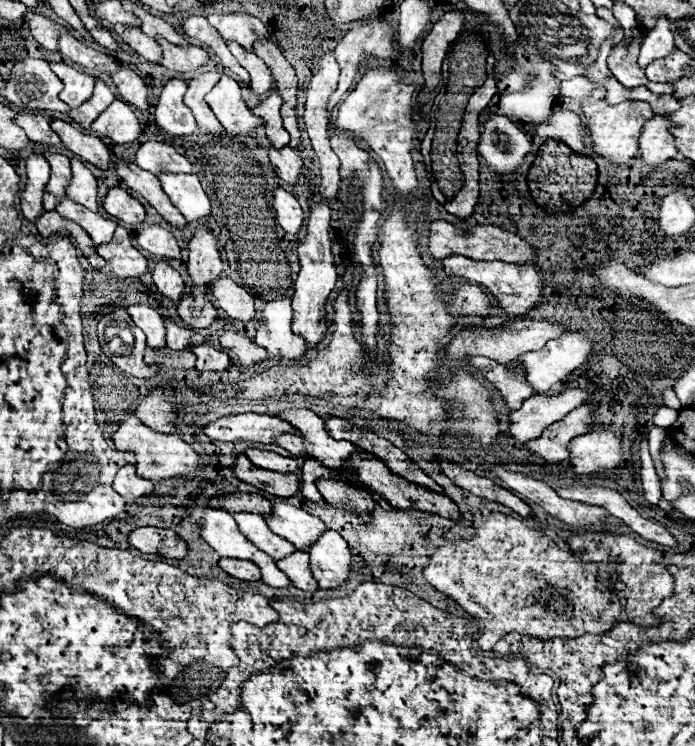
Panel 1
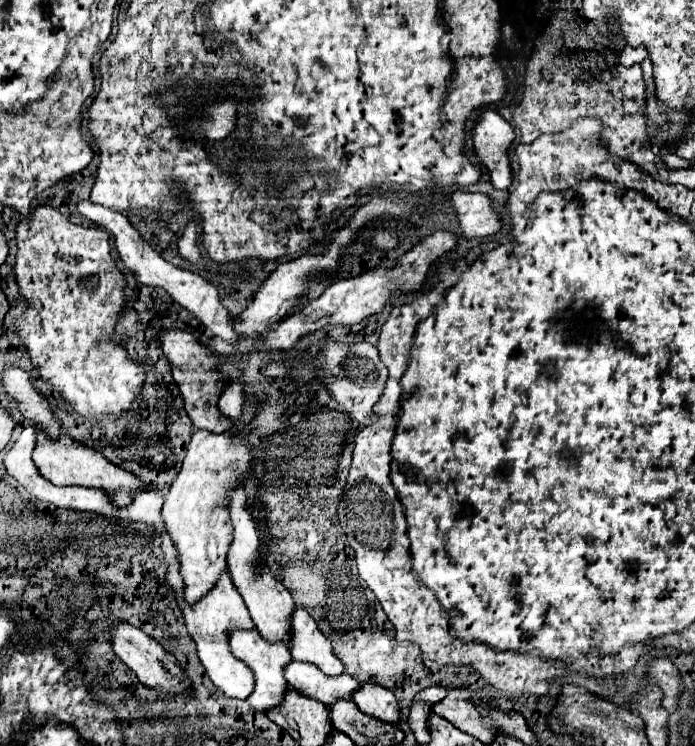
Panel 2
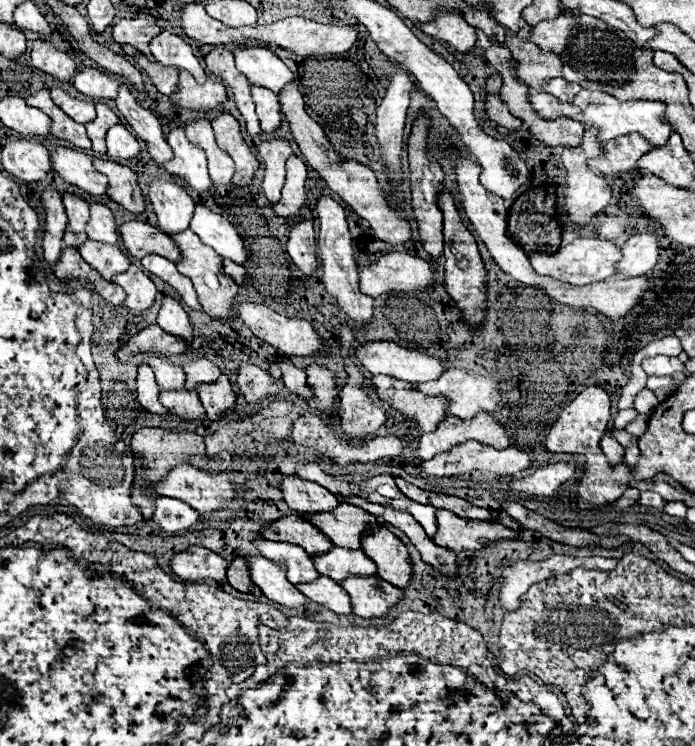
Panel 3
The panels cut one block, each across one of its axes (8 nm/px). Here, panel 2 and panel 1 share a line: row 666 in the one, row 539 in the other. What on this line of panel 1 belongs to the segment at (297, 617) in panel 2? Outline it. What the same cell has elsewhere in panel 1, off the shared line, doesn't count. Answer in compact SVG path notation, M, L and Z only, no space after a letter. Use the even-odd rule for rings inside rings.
M326 530L308 550L312 574L322 590L334 590L348 582L352 552L346 540L332 530Z

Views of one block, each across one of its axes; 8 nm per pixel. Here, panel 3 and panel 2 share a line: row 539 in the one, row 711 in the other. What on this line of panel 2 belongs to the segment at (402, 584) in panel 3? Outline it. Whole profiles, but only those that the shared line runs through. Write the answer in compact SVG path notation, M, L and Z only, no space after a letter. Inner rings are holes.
M370 682L360 684L360 688L352 692L352 700L368 716L374 716L378 720L392 722L392 724L400 720L398 702L394 694L380 684L370 684Z

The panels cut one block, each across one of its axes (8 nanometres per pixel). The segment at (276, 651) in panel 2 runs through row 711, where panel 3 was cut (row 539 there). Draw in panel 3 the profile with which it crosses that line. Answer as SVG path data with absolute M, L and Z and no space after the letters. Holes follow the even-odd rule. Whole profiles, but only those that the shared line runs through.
M258 538L256 542L258 542L258 550L262 556L276 560L276 562L284 562L288 566L286 576L292 584L316 580L316 576L320 576L312 564L310 554L304 552L304 548L288 544L288 542L272 542L266 538Z

